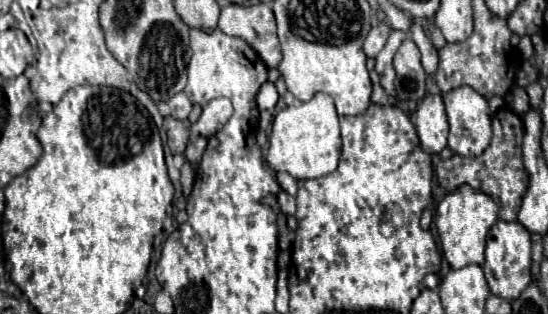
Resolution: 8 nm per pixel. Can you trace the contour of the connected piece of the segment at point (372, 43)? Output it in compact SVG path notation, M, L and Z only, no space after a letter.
M379 22L379 26L371 28L371 32L367 34L365 44L363 44L365 54L375 58L375 56L377 56L377 54L383 50L383 46L385 46L385 42L387 42L389 34L391 34L391 26L389 26L387 22Z

